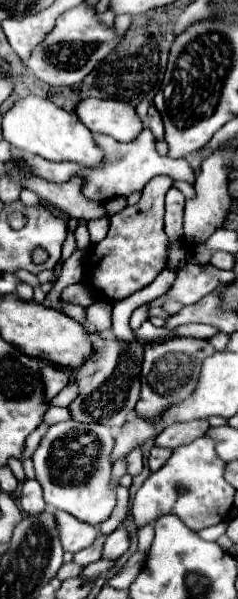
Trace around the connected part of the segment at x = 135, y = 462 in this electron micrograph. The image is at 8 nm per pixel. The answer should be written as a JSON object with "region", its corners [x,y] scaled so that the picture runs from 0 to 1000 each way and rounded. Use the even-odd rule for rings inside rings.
{"region":[[[567,746],[534,763],[525,763],[525,770],[534,770],[534,790],[542,793],[584,793],[592,790],[592,783],[601,783],[601,756],[592,756],[592,750],[584,746]]]}

